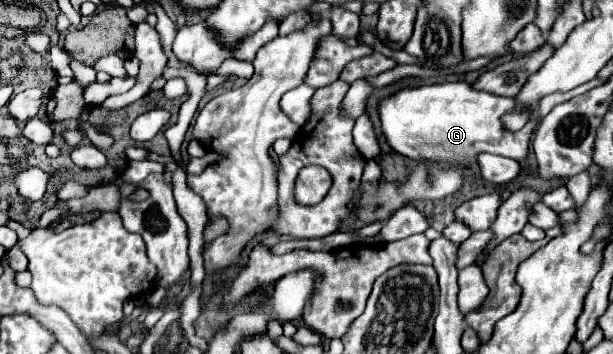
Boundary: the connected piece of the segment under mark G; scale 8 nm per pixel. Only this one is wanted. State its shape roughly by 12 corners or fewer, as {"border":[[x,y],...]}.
{"border":[[467,82],[403,88],[379,102],[387,144],[471,166],[523,160],[537,120]]}

